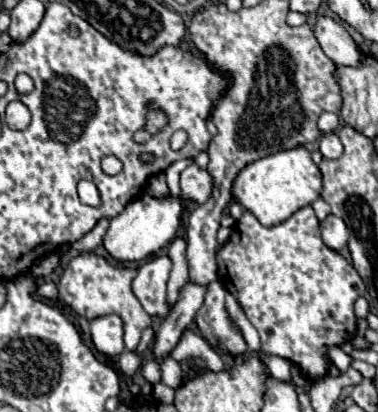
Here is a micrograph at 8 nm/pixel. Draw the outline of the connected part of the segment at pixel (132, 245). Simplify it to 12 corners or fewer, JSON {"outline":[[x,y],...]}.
{"outline":[[138,195],[102,241],[116,261],[142,261],[176,237],[184,199]]}

